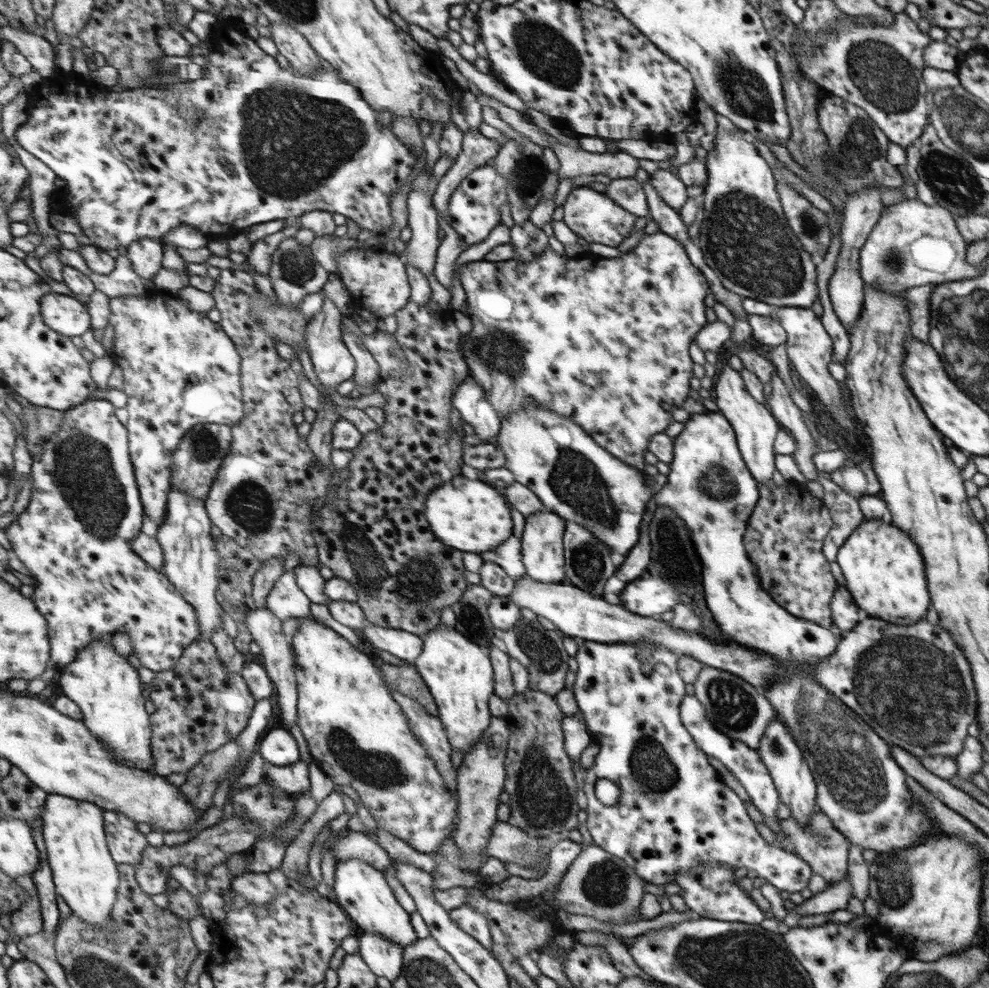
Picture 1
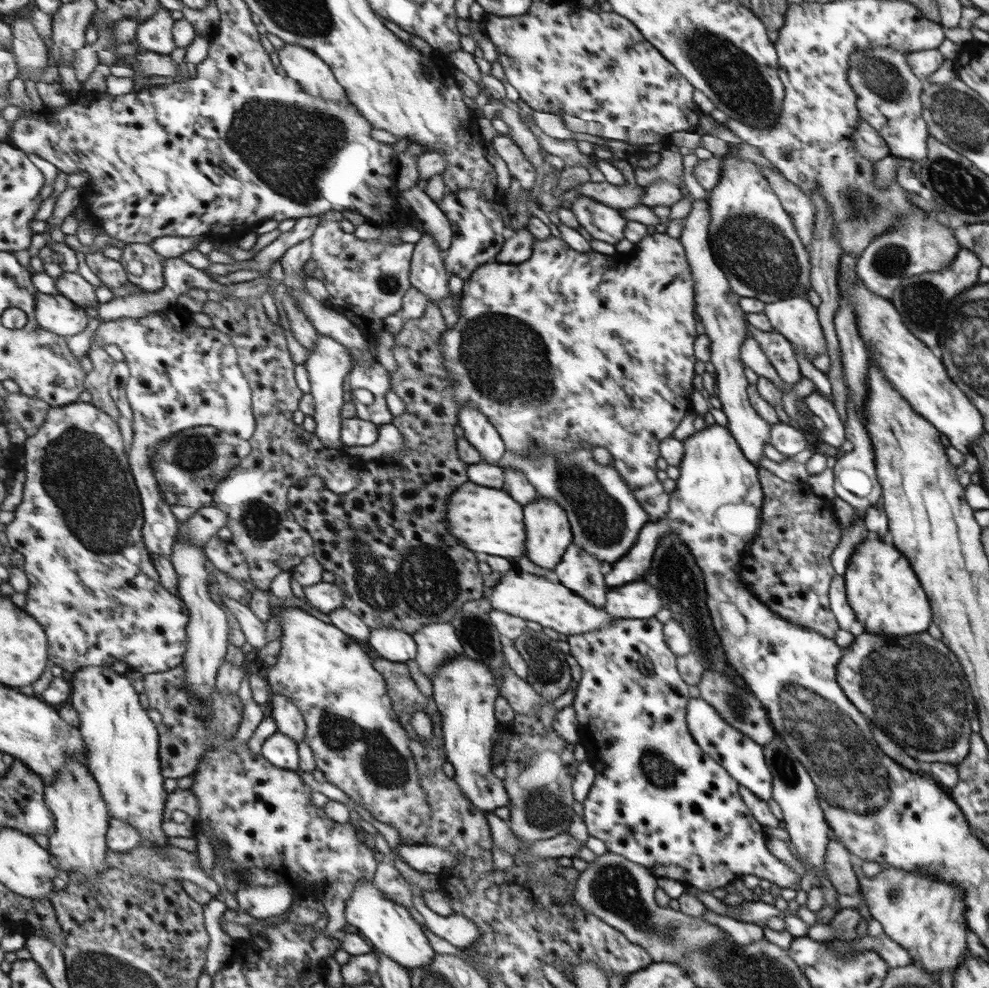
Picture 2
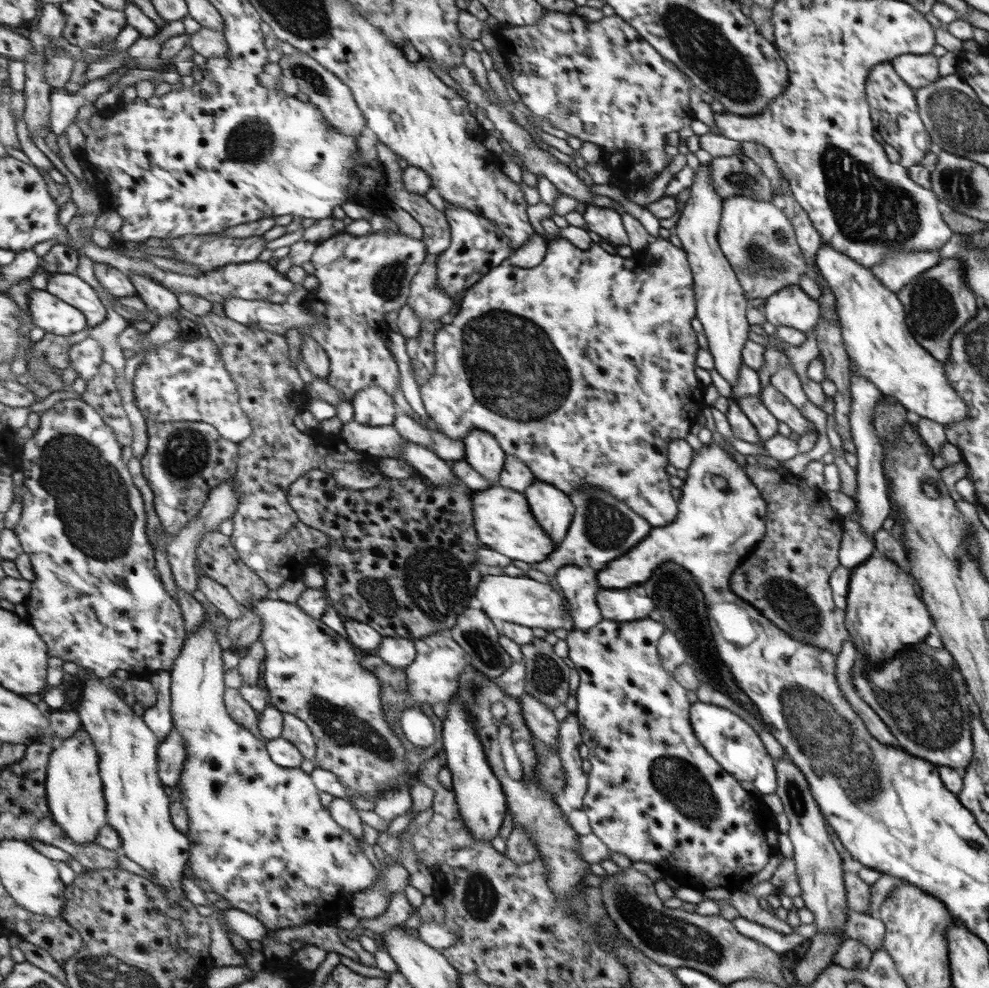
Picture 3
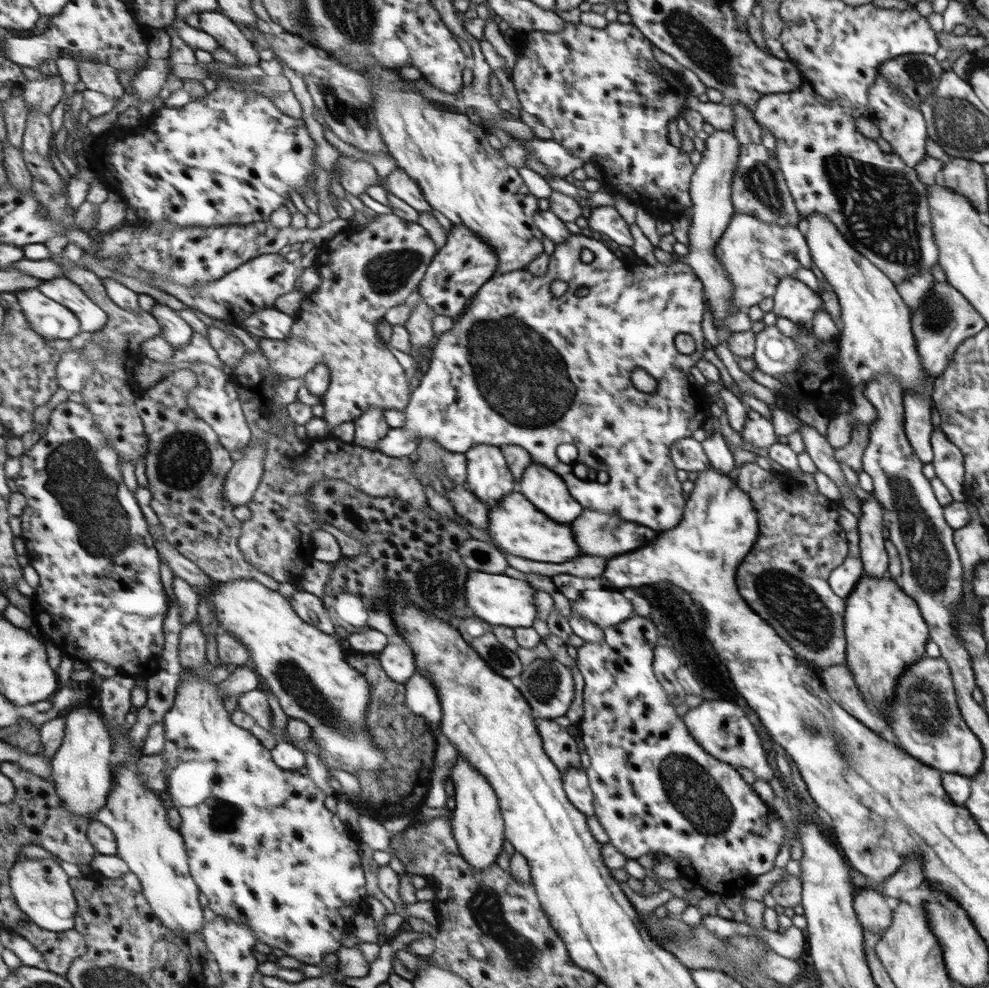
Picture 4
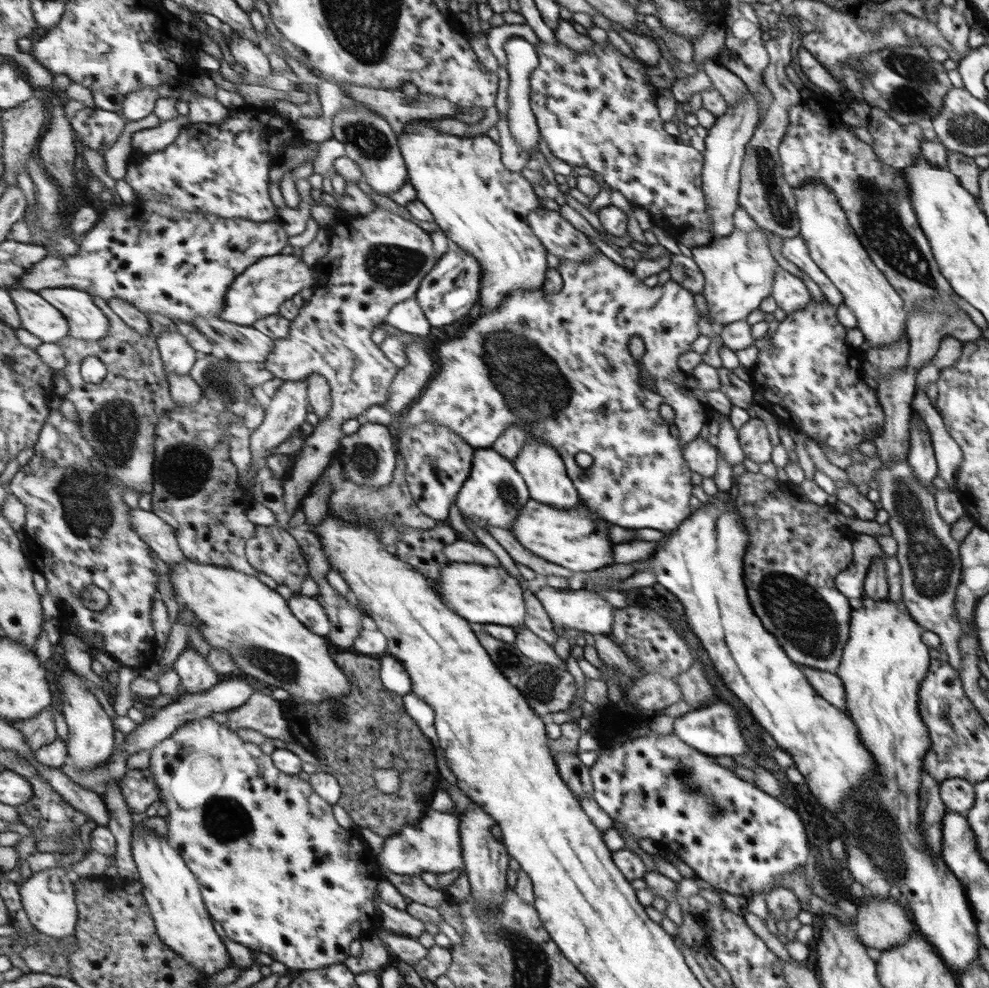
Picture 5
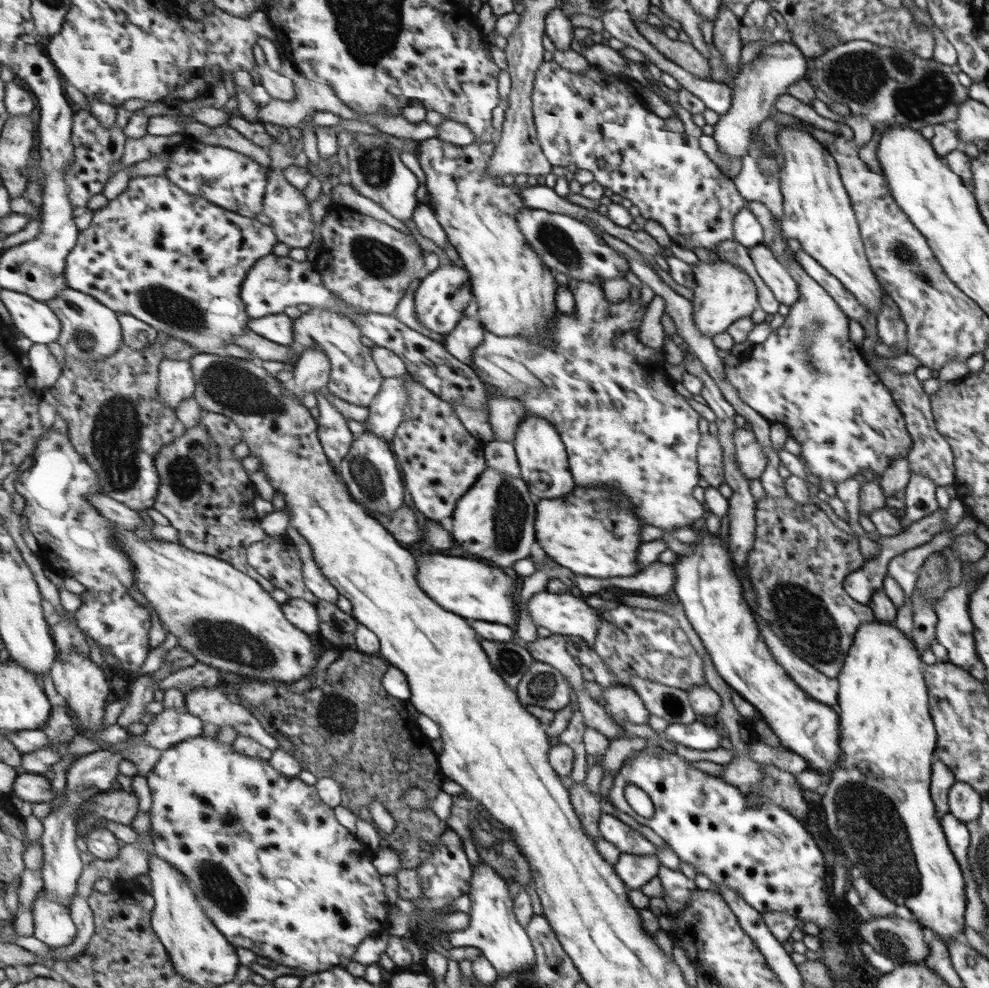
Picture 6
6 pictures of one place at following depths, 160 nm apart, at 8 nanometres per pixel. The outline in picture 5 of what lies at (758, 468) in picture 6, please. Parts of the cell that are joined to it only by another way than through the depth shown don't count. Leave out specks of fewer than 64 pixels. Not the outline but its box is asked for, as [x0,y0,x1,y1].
[736,417,772,465]

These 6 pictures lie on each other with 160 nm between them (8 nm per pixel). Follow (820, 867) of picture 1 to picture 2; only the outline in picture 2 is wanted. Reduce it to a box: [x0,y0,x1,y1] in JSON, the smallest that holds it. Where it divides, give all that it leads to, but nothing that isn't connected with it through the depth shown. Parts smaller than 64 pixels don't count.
[826,834,860,894]

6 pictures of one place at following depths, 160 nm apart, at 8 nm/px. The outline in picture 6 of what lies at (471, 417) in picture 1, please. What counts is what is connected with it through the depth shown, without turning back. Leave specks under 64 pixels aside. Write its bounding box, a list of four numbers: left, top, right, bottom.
[451,468,537,572]

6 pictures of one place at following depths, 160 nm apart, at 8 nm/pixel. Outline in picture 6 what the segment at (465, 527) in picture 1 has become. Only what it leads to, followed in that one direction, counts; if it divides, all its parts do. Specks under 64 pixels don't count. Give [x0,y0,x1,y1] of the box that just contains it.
[535,486,643,578]

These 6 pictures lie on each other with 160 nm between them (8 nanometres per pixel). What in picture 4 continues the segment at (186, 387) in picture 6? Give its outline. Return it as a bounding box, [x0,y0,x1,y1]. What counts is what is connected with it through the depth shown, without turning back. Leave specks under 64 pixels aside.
[151,301,195,350]

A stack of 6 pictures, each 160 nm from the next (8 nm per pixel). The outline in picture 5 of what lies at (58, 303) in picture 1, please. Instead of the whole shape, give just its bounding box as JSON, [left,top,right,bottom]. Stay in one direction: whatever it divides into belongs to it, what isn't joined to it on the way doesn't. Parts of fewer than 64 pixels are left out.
[9,288,70,343]

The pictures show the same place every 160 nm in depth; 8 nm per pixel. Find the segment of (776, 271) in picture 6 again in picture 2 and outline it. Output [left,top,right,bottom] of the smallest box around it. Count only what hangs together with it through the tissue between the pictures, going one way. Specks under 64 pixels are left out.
[762,297,826,362]

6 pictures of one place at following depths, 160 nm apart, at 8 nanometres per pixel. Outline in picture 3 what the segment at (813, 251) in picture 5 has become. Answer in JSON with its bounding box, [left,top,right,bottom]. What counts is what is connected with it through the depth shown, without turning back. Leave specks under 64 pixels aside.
[814,242,966,426]

